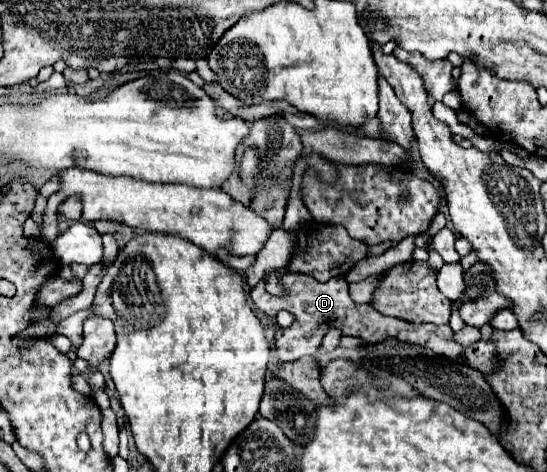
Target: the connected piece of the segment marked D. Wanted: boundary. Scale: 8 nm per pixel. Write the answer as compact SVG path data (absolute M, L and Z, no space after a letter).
M285 273L285 275L281 277L281 283L283 283L283 287L285 287L285 295L271 295L271 293L267 293L267 291L265 291L265 279L261 279L261 281L251 289L251 299L253 299L253 303L255 303L263 313L267 313L269 317L275 317L281 309L285 309L285 311L289 311L289 313L295 315L295 323L293 323L289 329L281 329L281 331L275 333L275 349L277 349L277 357L279 357L281 361L297 361L297 359L301 359L301 357L305 357L305 355L313 355L313 347L317 347L317 345L321 343L321 337L325 335L327 327L337 327L337 329L343 331L343 335L361 337L361 339L373 341L373 343L375 343L375 341L381 341L381 339L385 339L385 337L395 337L395 339L401 339L401 341L417 343L417 345L427 347L427 349L431 349L431 351L435 351L435 353L439 353L439 355L445 355L445 357L449 357L449 359L455 359L455 361L465 363L465 361L461 359L461 355L459 355L459 351L465 349L465 347L453 339L455 335L453 335L453 329L451 329L449 325L407 323L407 321L403 321L403 319L395 319L395 317L385 317L385 315L381 315L371 303L365 303L365 305L356 304L351 297L349 297L348 282L343 277L333 277L333 279L329 279L327 283L321 283L321 281L313 279L311 275L299 275L299 277L297 277L297 275L293 275L293 273L289 273L289 275Z

